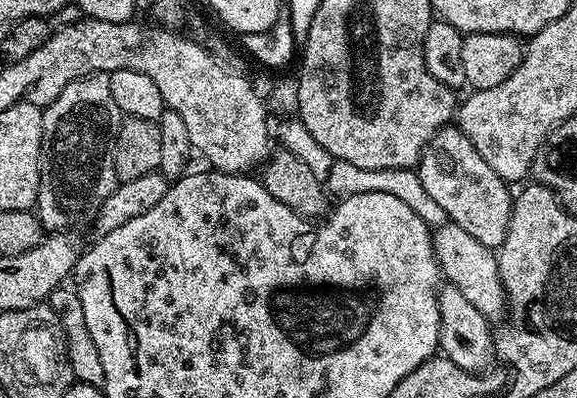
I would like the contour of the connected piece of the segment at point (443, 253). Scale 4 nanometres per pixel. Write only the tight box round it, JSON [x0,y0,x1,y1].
[432,220,507,320]

